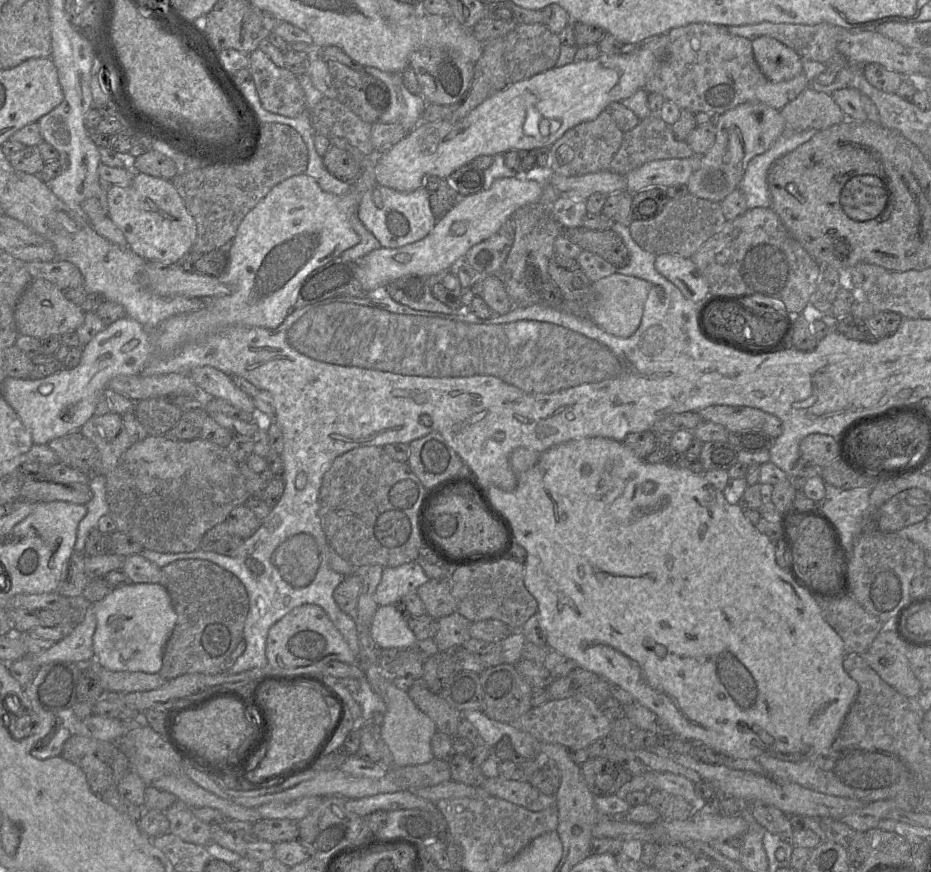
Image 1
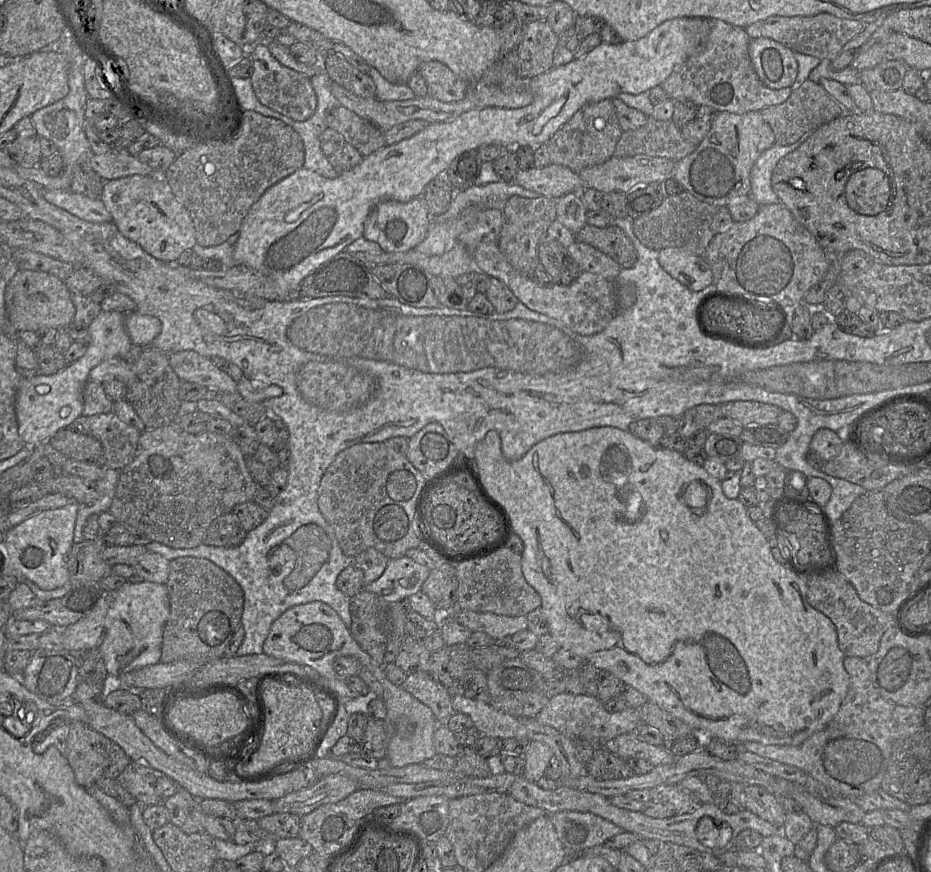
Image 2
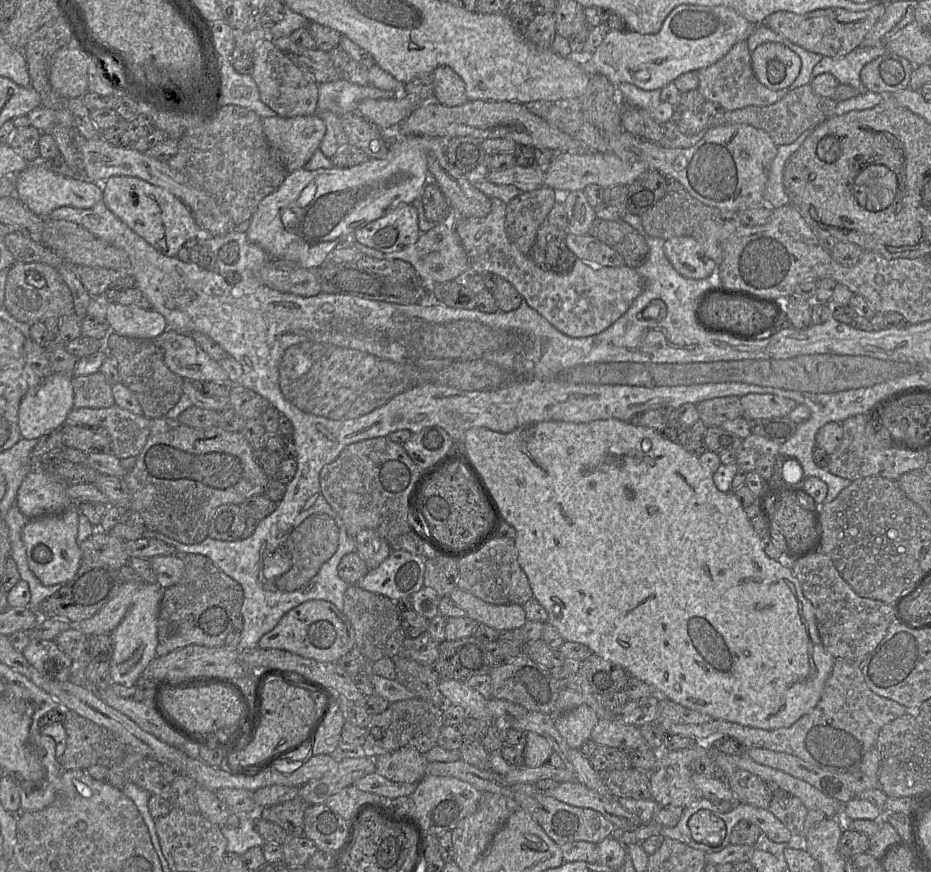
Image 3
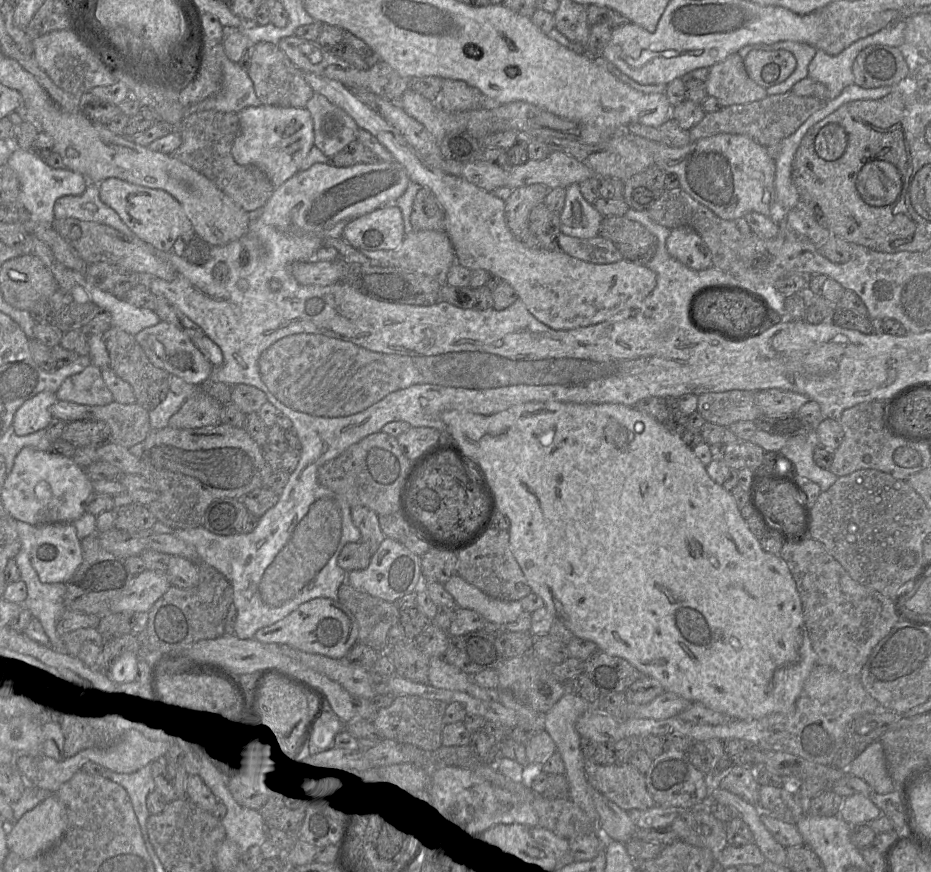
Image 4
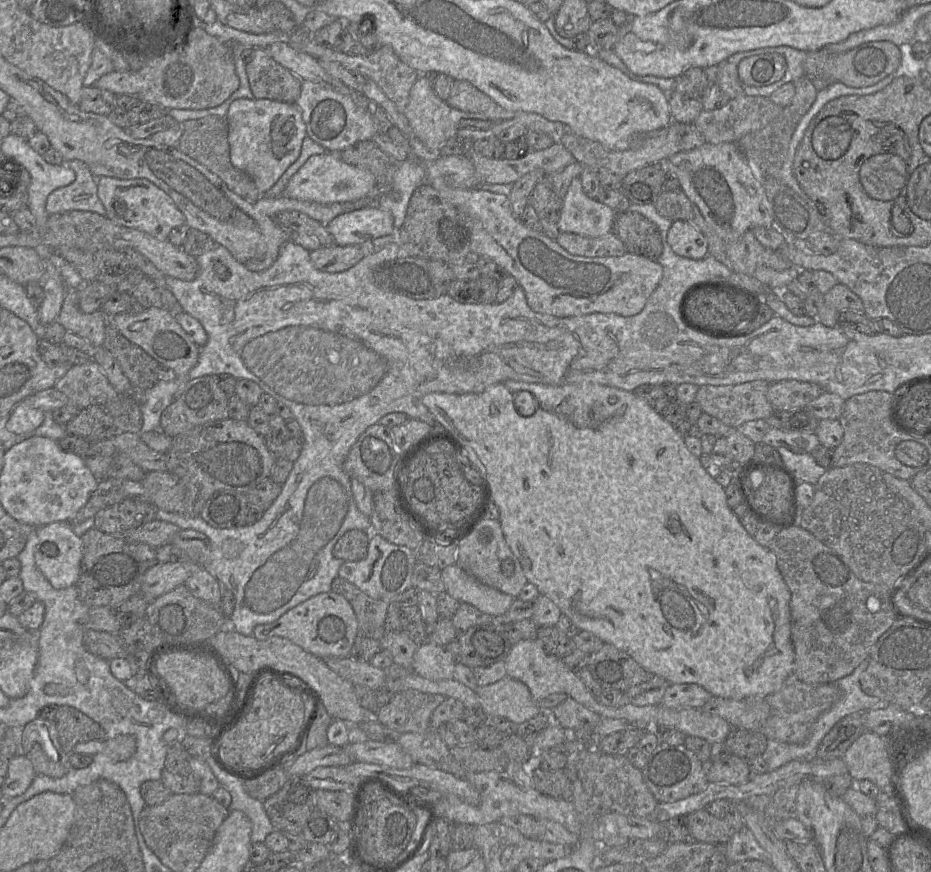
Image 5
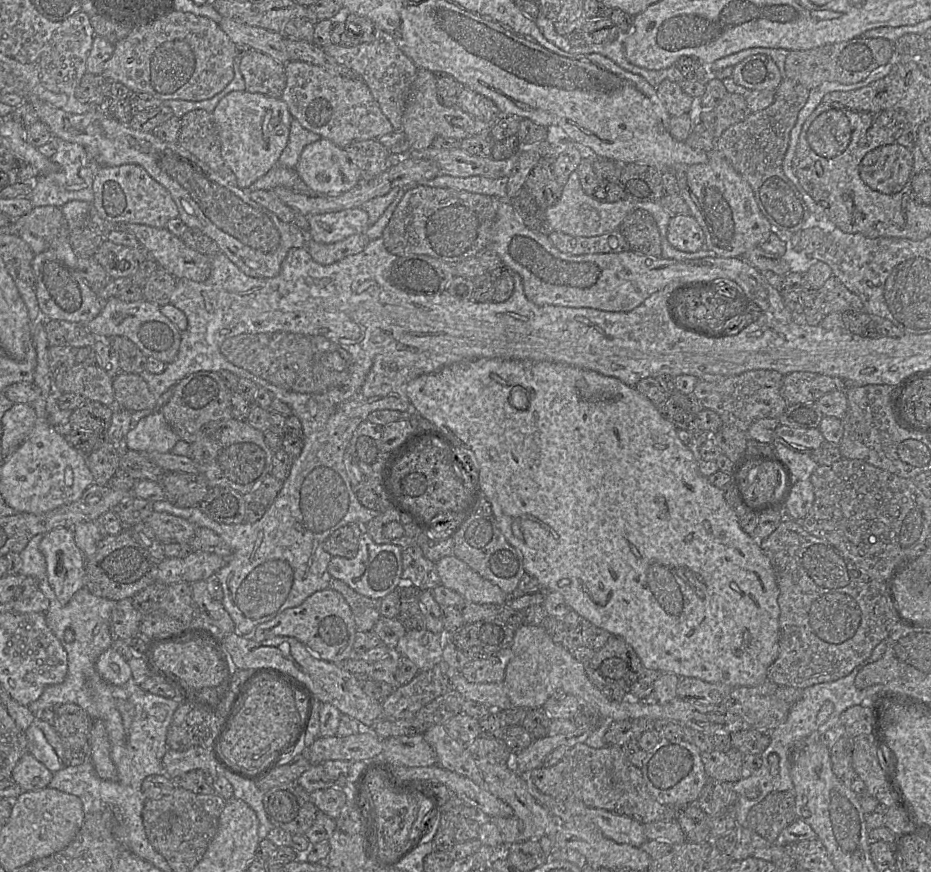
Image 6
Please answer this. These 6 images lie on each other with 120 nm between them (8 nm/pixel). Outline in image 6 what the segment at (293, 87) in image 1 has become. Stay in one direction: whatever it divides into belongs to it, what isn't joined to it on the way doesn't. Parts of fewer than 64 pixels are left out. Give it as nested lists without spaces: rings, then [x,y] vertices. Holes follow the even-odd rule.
[[[253,50],[240,62],[248,92],[281,98],[287,85],[285,64],[260,51]]]

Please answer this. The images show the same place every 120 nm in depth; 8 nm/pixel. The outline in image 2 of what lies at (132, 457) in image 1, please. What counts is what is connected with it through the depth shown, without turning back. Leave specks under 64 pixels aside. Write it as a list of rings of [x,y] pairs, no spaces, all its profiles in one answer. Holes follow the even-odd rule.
[[[173,422],[142,432],[137,454],[120,471],[109,512],[116,522],[137,528],[150,542],[174,549],[190,549],[203,543],[206,531],[217,517],[232,512],[238,504],[253,500],[257,488],[247,468],[246,457],[234,439],[207,430],[193,435]]]

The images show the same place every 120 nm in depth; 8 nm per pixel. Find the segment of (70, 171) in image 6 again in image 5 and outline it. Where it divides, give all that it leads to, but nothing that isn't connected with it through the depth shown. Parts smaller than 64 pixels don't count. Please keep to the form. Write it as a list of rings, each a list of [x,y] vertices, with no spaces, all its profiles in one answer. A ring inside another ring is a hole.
[[[70,160],[64,161],[63,166],[75,172],[75,180],[49,194],[45,206],[47,213],[90,211],[105,216],[105,208],[97,194],[97,179],[88,165],[81,160]]]

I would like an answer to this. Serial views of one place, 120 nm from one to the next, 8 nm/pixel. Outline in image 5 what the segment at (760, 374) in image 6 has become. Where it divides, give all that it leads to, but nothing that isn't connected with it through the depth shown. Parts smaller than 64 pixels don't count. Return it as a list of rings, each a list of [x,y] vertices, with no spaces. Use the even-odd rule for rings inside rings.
[[[756,380],[736,385],[703,385],[698,388],[695,402],[703,413],[718,419],[731,428],[738,428],[749,421],[765,420],[774,412],[767,400],[769,384],[763,380]]]

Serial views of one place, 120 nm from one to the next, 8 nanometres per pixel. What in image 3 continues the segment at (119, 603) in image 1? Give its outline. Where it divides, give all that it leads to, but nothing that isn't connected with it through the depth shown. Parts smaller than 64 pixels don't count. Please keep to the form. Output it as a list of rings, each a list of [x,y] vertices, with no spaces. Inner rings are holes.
[[[157,583],[141,584],[132,605],[124,618],[112,632],[113,655],[110,660],[110,676],[114,683],[124,686],[135,685],[148,665],[157,657],[158,613],[163,591]]]

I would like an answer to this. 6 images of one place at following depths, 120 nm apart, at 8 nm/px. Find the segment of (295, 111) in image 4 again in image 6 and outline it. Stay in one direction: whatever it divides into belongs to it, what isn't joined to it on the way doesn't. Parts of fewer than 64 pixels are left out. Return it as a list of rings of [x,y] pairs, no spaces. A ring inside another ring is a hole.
[[[234,91],[212,112],[220,139],[221,155],[237,178],[237,186],[249,189],[254,182],[278,165],[289,140],[292,115],[281,98],[261,93]]]

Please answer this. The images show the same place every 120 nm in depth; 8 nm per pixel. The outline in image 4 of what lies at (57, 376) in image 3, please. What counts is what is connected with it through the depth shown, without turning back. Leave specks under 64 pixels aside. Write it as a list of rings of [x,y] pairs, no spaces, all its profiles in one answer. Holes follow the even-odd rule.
[[[43,391],[26,400],[15,412],[12,428],[18,436],[46,429],[53,420],[50,407],[58,401],[56,393]]]

